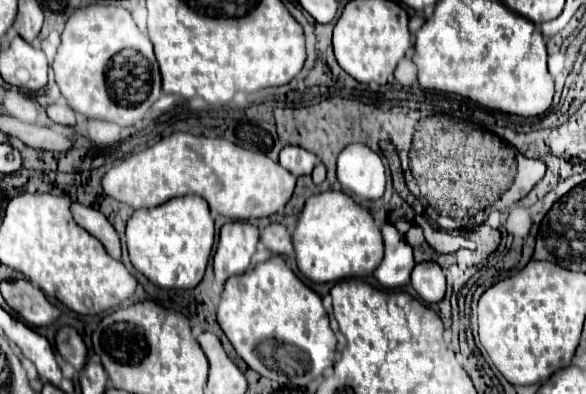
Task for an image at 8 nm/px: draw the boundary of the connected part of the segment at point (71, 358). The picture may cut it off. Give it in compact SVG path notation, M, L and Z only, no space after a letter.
M72 326L58 328L58 332L56 332L56 350L76 370L84 368L84 364L86 364L86 344Z

